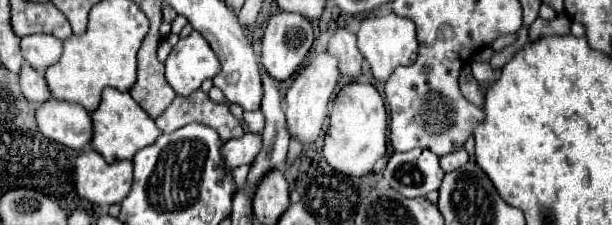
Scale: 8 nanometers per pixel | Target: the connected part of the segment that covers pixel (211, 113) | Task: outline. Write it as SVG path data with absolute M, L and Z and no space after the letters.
M194 91L192 95L176 95L172 105L156 119L162 133L172 133L188 123L202 123L218 131L222 141L236 139L244 135L242 123L230 113L226 103L214 103L204 91Z

